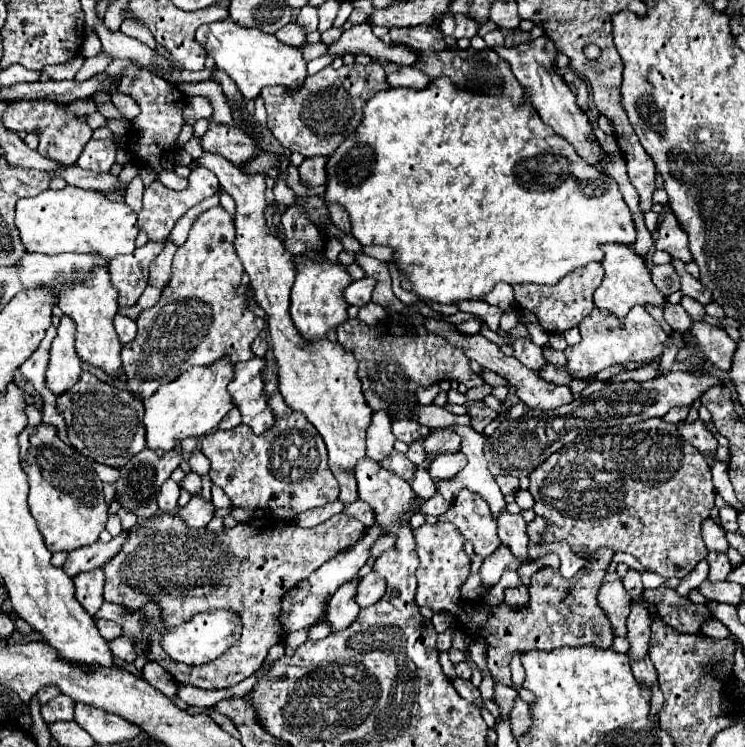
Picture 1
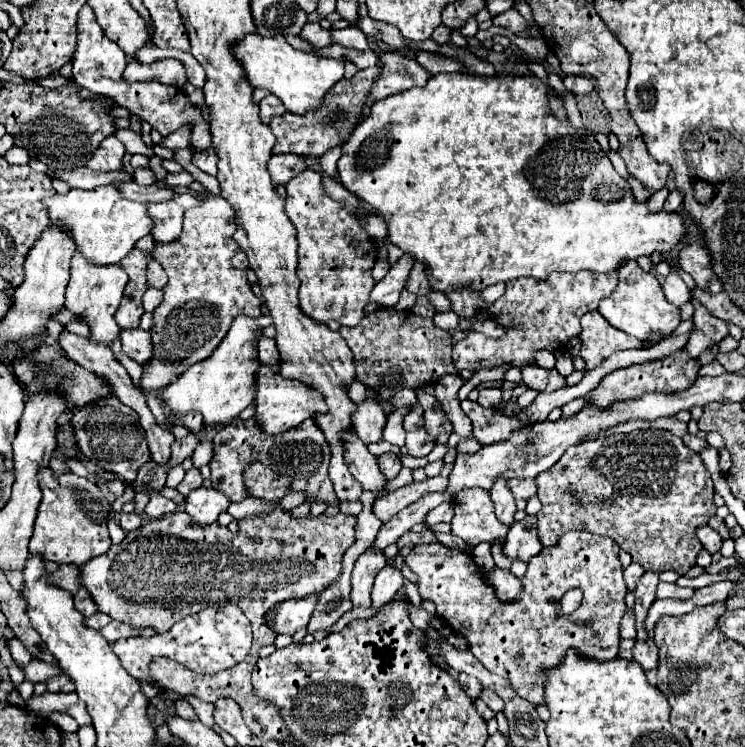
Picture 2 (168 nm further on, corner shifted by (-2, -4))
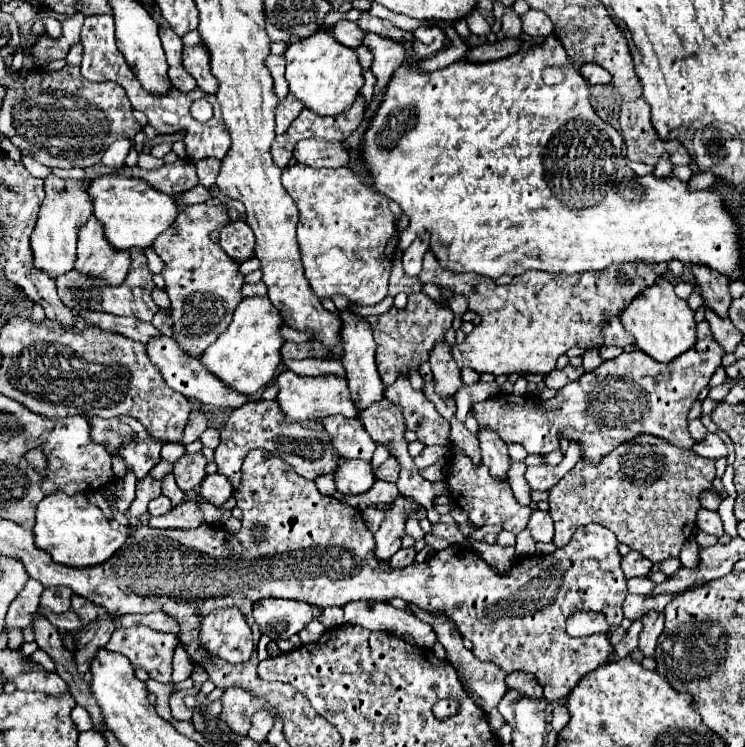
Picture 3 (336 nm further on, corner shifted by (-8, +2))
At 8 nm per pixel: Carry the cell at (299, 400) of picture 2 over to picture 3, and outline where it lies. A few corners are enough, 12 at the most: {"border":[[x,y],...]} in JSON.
{"border":[[276,378],[288,422],[358,418],[346,378]]}

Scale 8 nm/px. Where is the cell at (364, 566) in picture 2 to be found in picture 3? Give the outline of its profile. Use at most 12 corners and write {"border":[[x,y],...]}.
{"border":[[400,498],[374,534],[376,558],[400,550],[406,518],[420,504]]}

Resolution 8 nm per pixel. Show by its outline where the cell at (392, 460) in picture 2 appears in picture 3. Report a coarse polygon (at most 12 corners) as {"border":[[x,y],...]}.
{"border":[[388,458],[374,470],[378,480],[396,482],[400,466]]}

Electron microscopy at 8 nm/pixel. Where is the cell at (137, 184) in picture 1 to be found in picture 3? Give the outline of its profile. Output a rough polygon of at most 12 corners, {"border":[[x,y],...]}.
{"border":[[138,154],[138,166],[144,170],[156,170],[164,162],[160,158]]}

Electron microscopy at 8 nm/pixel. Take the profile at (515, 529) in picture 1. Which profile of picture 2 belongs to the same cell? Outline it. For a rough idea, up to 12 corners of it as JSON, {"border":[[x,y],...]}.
{"border":[[498,480],[490,490],[496,516],[502,524],[514,524],[516,504],[506,486]]}

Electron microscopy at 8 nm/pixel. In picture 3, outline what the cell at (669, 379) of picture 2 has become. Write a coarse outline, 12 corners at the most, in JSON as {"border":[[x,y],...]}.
{"border":[[708,322],[668,364],[606,360],[552,400],[488,398],[476,420],[528,454],[600,462],[640,434],[692,448],[688,410],[726,352]]}

